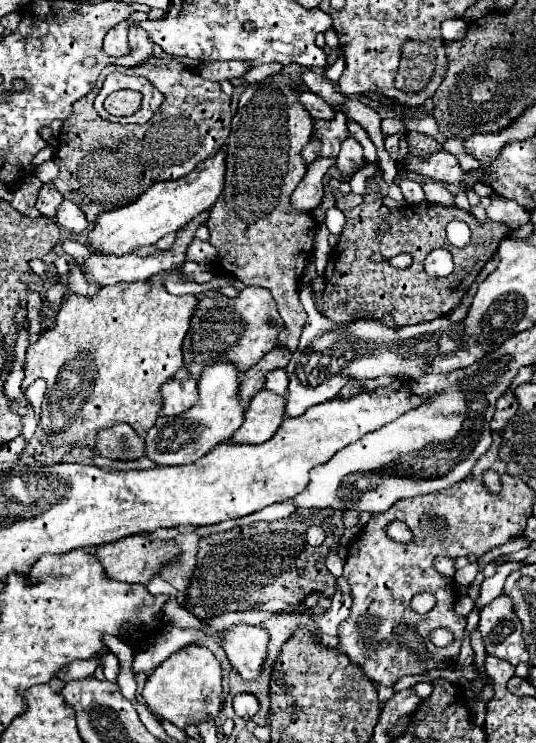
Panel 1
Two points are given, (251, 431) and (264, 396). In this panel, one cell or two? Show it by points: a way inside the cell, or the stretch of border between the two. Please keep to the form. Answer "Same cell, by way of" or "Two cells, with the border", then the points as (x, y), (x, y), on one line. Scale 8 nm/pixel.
Same cell, by way of (268, 414)

